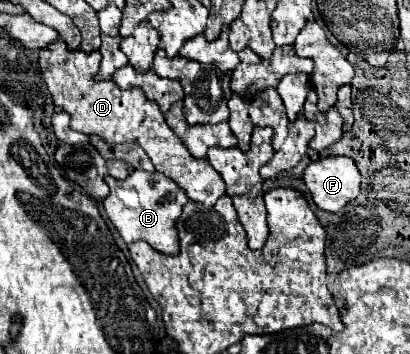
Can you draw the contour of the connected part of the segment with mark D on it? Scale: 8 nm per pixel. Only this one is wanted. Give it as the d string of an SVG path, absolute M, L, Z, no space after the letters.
M62 40L52 42L48 48L40 50L40 68L42 68L42 76L46 80L46 86L54 98L54 104L60 106L64 112L68 112L72 116L70 126L76 132L82 134L98 134L102 136L108 144L122 144L122 142L134 142L136 140L136 132L140 126L140 120L144 118L144 102L146 96L144 92L140 92L140 88L130 88L130 90L120 90L114 82L96 82L94 76L100 68L100 52L82 52L82 50L70 50Z

